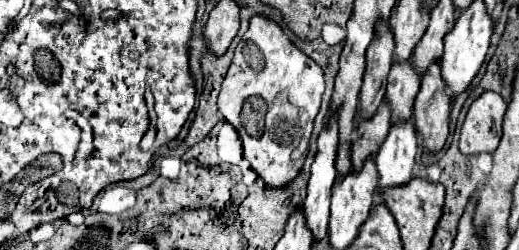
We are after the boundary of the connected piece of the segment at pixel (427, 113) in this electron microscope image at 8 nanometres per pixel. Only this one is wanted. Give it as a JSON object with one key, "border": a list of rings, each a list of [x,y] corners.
{"border":[[[439,64],[429,66],[425,78],[421,78],[421,90],[413,106],[413,122],[417,122],[417,134],[421,138],[421,150],[435,154],[445,146],[449,134],[449,96],[445,94],[445,82],[441,80]]]}

